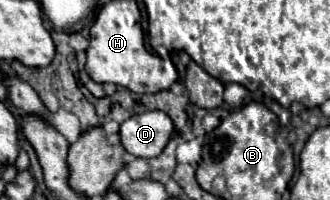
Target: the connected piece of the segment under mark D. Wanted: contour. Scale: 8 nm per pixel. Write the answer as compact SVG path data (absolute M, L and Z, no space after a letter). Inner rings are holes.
M162 110L134 114L120 124L124 148L140 158L158 156L174 132L174 122Z

